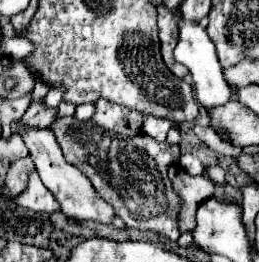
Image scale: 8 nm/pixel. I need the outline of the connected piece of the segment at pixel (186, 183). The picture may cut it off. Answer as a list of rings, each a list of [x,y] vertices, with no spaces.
[[[171,166],[169,178],[173,182],[173,188],[183,198],[183,210],[181,210],[181,232],[193,230],[193,216],[197,212],[197,206],[211,198],[215,192],[215,184],[205,176],[189,176],[183,168]]]

